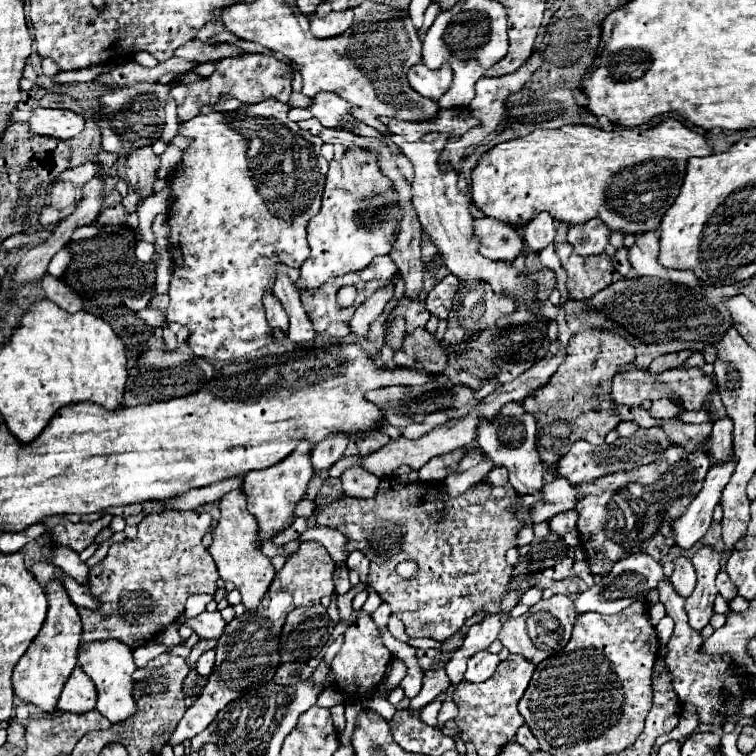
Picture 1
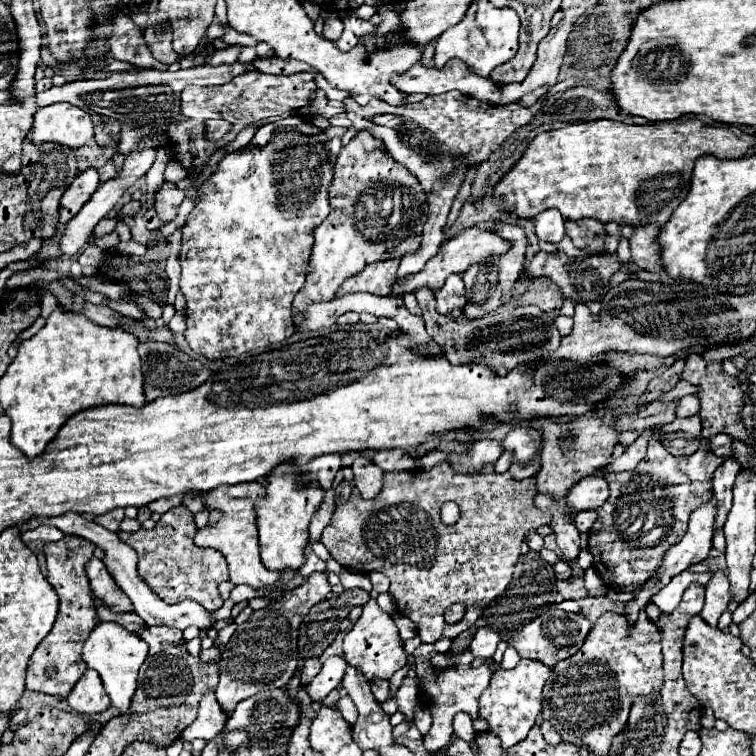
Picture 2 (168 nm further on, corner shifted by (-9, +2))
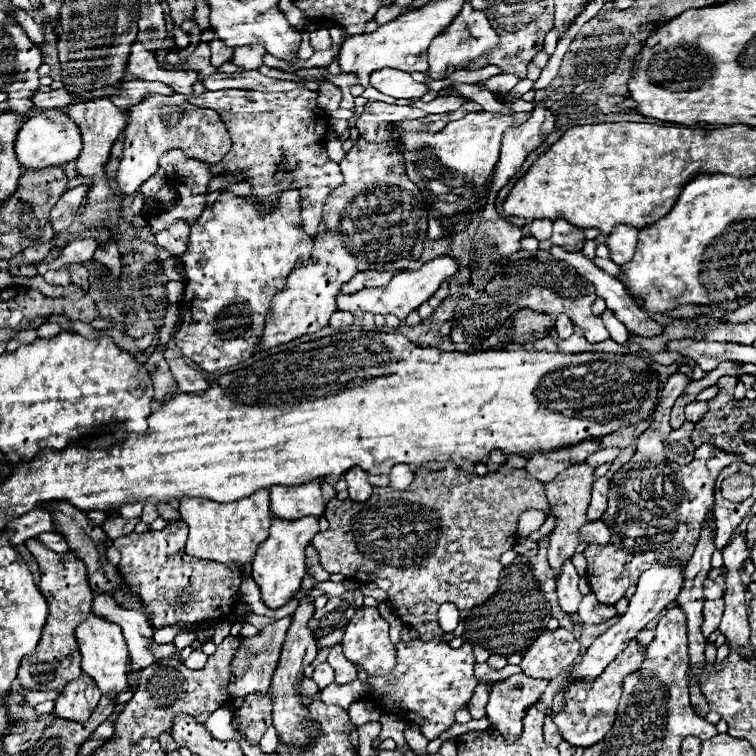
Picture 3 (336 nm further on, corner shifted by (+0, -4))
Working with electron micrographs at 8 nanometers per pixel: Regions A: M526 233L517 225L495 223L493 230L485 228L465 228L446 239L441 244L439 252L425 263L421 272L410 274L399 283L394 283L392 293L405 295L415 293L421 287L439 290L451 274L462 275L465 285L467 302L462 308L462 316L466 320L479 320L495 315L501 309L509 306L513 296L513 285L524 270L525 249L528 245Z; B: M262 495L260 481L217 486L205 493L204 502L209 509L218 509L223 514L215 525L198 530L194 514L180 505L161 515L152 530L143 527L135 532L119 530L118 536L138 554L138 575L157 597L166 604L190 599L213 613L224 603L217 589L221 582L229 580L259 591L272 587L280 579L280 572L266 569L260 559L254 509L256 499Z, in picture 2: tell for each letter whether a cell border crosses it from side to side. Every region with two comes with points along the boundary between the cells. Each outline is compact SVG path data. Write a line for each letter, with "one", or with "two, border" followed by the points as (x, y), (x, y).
A: two, border (491, 230), (508, 239), (509, 248), (504, 253), (473, 263), (461, 274)
B: two, border (198, 530), (193, 536), (194, 543), (212, 547), (222, 555), (227, 564), (228, 579)

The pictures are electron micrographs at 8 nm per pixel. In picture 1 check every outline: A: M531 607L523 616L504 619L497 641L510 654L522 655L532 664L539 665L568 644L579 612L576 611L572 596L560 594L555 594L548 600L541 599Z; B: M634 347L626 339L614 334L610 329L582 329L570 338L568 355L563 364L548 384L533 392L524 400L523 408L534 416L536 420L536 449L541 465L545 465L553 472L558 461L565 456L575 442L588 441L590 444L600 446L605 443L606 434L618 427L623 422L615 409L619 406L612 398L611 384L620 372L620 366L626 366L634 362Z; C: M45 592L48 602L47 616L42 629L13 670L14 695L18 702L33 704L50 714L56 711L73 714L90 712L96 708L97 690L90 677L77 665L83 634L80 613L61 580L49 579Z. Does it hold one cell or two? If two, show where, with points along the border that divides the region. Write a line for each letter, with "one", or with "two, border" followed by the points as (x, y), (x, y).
A: one
B: one
C: two, border (76, 664), (61, 689), (56, 704), (57, 710)

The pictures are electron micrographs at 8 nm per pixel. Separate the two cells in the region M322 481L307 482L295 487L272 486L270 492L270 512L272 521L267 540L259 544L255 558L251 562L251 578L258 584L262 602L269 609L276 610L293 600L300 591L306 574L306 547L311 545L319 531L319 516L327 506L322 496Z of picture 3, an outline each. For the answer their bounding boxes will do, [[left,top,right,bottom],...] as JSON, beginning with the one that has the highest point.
[[270,481,327,520],[251,516,319,610]]

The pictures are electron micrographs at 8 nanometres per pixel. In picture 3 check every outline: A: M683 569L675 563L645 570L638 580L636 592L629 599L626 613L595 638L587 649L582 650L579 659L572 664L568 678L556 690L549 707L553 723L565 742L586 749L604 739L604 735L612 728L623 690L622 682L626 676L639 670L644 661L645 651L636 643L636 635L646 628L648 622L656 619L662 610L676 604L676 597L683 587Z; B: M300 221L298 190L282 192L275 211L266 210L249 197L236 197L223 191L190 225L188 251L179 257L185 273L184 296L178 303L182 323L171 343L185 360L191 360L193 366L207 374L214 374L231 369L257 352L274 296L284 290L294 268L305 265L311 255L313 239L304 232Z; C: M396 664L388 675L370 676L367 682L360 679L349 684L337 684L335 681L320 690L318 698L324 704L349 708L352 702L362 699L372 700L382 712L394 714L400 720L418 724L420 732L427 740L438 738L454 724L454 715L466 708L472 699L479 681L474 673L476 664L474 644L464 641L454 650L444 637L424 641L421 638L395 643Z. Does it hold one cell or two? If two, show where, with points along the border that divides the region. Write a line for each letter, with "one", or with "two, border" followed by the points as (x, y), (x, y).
A: two, border (634, 639), (596, 677), (590, 680), (572, 681), (564, 692), (564, 707), (552, 716)
B: one
C: one

